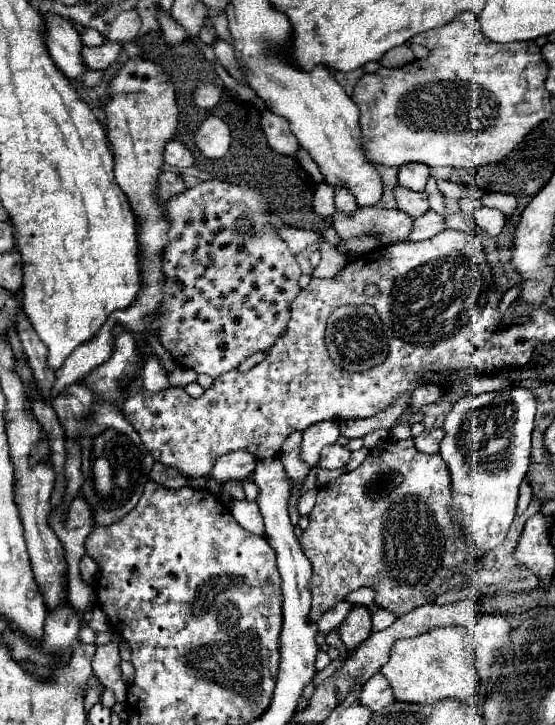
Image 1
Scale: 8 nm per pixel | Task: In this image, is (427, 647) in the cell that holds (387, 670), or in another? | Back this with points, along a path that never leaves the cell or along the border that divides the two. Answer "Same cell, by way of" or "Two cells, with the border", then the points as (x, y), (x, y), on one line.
Same cell, by way of (407, 661)

